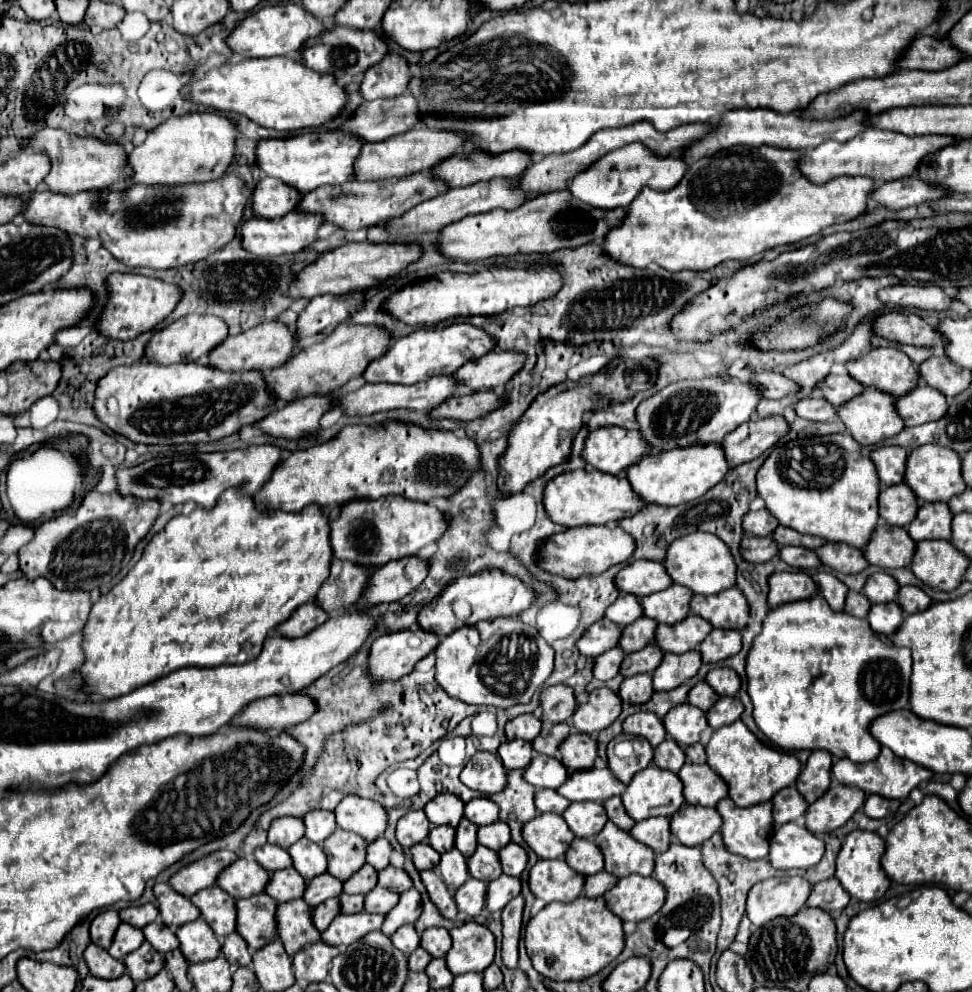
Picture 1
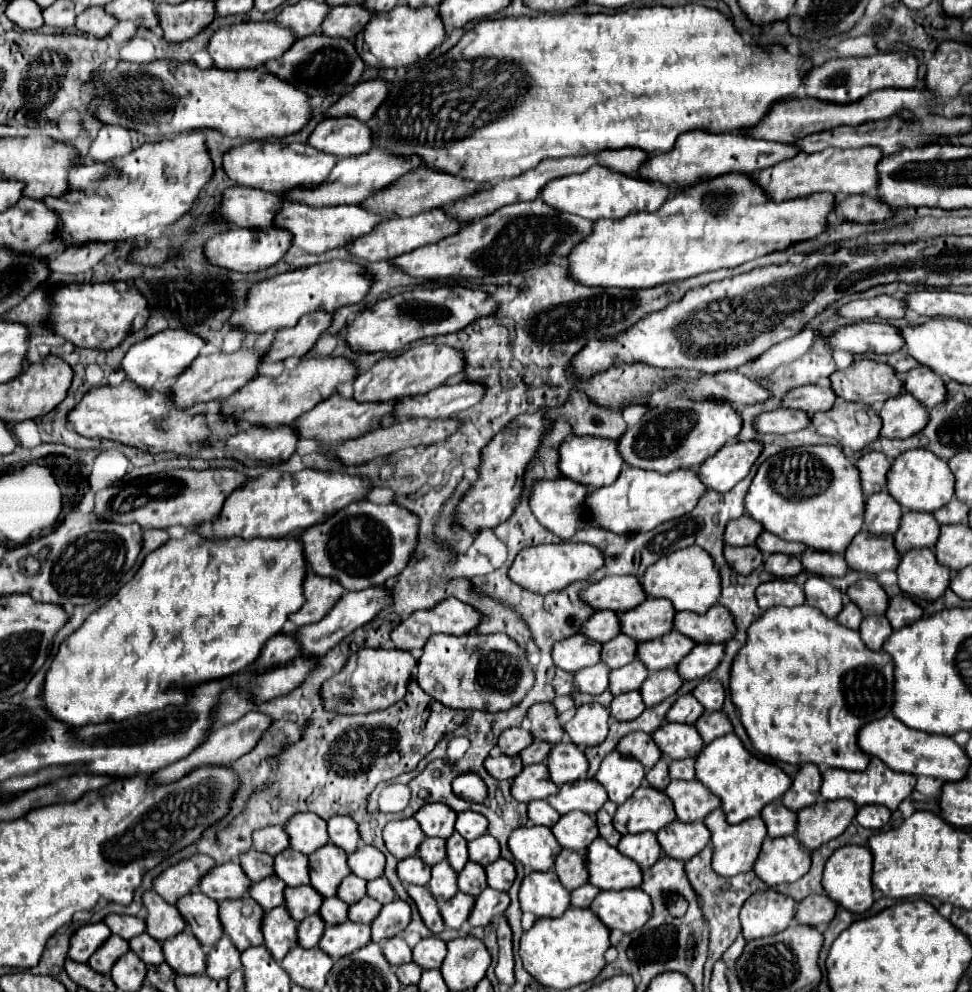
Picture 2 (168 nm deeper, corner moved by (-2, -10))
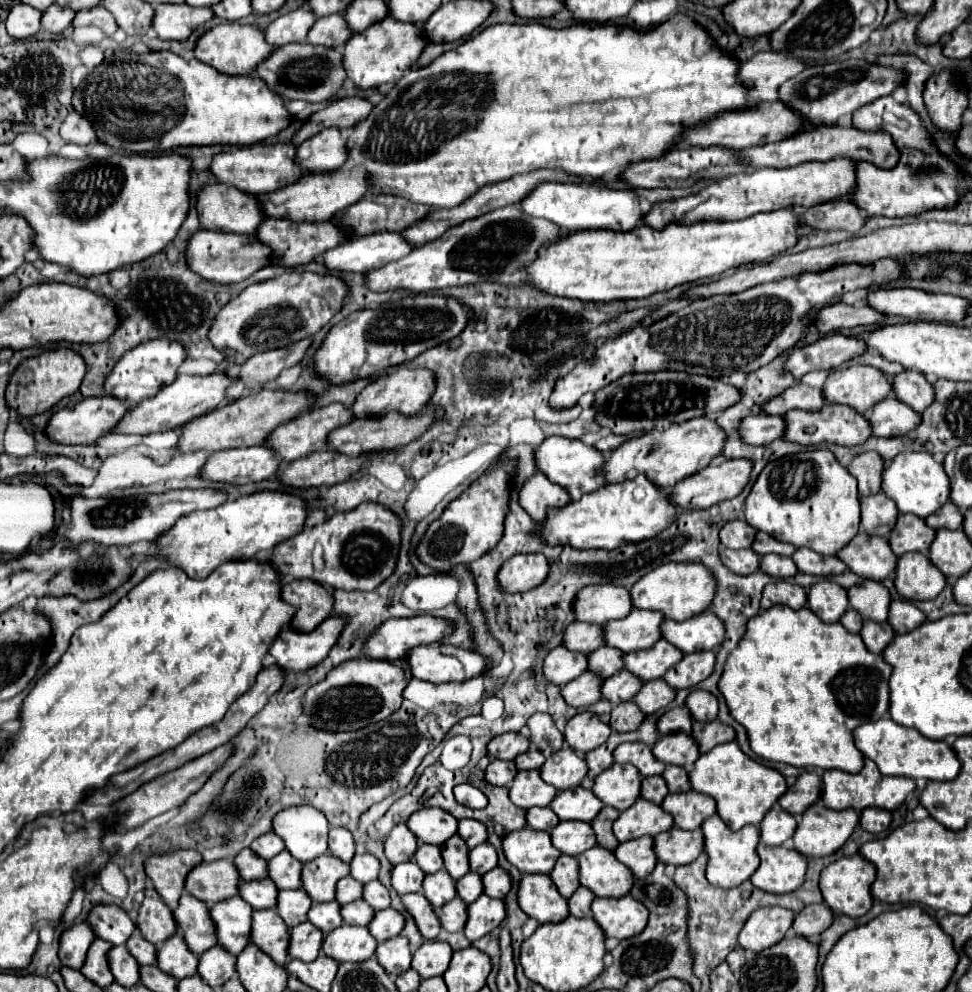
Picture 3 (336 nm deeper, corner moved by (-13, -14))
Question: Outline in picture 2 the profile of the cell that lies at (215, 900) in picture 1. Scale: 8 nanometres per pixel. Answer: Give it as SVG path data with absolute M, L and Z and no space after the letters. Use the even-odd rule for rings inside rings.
M193 889L189 895L183 895L175 907L183 915L187 927L191 927L191 933L197 937L201 947L209 951L209 947L215 945L223 937L223 927L219 927L219 905L217 901L209 899L201 891Z

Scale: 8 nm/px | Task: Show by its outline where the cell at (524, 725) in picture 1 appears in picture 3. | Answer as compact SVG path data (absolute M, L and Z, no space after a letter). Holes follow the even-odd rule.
M504 733L494 737L488 743L488 757L490 759L508 759L514 761L518 755L530 749L530 739L522 733Z

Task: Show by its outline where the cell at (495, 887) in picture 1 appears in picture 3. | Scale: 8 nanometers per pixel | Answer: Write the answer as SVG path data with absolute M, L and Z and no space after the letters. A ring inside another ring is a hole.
M480 895L474 903L468 905L468 921L464 935L470 941L476 941L496 929L506 917L506 905L502 899L490 899L488 895Z

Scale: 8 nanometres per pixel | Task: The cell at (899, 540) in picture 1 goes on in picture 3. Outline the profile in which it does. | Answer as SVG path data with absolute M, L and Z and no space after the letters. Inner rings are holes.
M858 533L842 551L838 551L838 557L852 573L874 581L882 581L892 575L898 565L898 557L890 551L886 537L872 537L866 533Z

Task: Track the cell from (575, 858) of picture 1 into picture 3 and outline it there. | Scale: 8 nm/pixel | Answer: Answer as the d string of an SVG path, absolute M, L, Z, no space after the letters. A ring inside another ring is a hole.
M560 855L556 867L552 869L550 877L554 879L558 891L568 899L578 887L578 859L570 859L570 855Z

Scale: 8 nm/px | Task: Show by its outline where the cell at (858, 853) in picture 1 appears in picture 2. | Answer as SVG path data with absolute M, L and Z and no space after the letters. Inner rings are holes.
M845 845L839 847L825 863L823 869L823 891L827 897L831 897L837 905L841 905L843 909L851 911L851 913L865 913L871 905L873 905L873 885L871 885L871 851L867 847L859 847L859 845Z

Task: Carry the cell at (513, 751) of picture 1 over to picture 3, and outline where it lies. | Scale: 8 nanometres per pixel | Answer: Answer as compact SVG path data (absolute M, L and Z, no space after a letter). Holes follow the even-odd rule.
M494 759L490 761L486 773L484 773L484 779L490 783L490 785L510 785L514 781L514 775L518 773L518 769L514 767L514 761L506 763L506 761L500 761L500 759Z

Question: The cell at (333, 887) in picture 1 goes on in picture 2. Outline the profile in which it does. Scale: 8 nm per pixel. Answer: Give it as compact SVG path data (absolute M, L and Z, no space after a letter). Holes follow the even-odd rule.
M299 885L299 887L285 887L285 907L289 915L299 923L307 915L313 915L319 911L319 903L323 897L317 891L311 891L311 885Z

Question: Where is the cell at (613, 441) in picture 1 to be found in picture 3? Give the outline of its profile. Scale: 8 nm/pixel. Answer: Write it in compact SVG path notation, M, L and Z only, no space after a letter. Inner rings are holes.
M548 437L544 443L536 447L536 465L538 469L552 481L562 485L574 501L578 501L582 495L596 491L598 487L606 485L606 479L602 479L602 463L606 463L606 457L602 451L598 451L592 445L586 445L580 439L566 439L566 437Z

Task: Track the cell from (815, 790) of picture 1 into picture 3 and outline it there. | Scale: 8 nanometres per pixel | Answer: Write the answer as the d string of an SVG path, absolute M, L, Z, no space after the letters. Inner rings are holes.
M814 771L802 773L796 783L778 799L778 805L794 817L800 817L820 797L822 781Z

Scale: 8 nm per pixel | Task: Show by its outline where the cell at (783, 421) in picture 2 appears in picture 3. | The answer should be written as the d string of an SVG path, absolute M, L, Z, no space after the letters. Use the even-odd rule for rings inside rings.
M762 413L746 417L740 425L742 439L750 445L768 445L774 439L782 439L782 431L786 431L786 419Z

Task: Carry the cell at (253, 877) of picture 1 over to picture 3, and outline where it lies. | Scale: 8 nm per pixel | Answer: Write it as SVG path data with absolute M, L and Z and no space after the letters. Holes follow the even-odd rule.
M220 859L212 863L200 863L188 873L186 889L204 903L220 903L238 895L240 875L234 867L234 861Z

